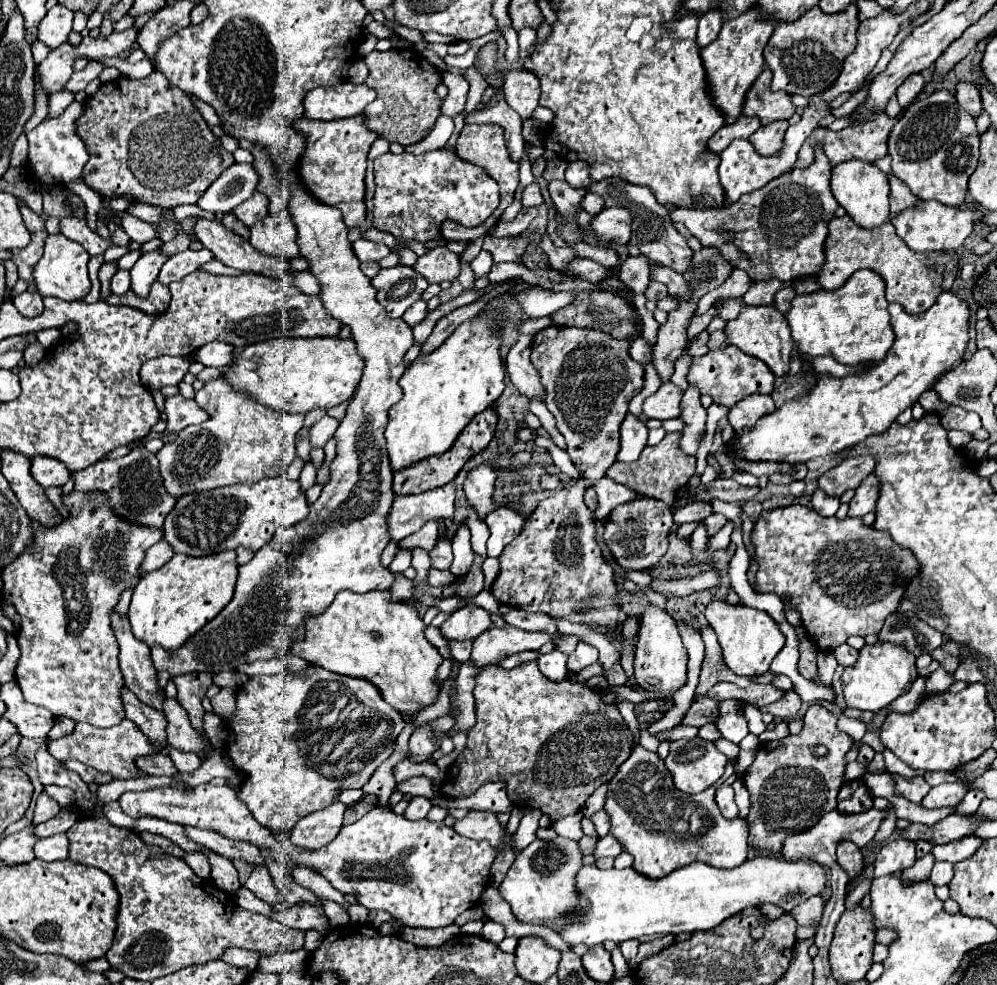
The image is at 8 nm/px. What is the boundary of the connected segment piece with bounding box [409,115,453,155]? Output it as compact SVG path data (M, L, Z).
M441 115L441 117L437 119L433 131L431 131L425 139L421 139L419 143L409 145L409 153L419 155L419 153L425 153L425 151L431 151L431 149L441 149L441 147L445 147L445 143L449 141L451 133L453 133L453 119Z

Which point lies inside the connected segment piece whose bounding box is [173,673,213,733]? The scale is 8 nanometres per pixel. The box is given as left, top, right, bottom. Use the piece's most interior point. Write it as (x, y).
(192, 688)

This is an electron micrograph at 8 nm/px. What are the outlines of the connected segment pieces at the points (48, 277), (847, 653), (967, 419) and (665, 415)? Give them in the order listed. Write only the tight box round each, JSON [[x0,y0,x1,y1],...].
[[33,235,91,301],[835,643,859,667],[939,407,981,433],[643,381,683,421]]

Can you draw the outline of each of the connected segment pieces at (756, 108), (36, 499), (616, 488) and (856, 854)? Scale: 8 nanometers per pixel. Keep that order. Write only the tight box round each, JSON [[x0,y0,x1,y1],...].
[[743,67,795,125],[1,449,61,525],[593,476,637,523],[837,843,863,879]]

